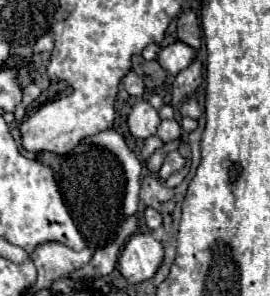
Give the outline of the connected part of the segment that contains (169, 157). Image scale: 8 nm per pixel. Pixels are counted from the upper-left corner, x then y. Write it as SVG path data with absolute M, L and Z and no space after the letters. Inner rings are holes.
M169 151L163 159L163 165L161 165L161 171L159 171L159 179L165 181L171 173L175 171L181 171L185 167L185 157L179 153L179 151Z

